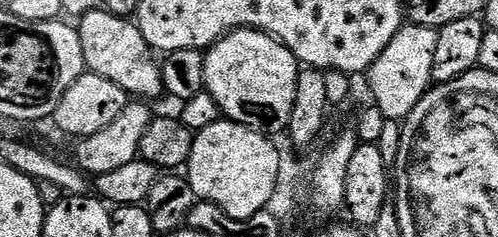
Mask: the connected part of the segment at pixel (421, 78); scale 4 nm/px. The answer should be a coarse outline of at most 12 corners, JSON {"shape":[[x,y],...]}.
{"shape":[[405,25],[372,65],[374,106],[402,121],[432,86],[438,30]]}

